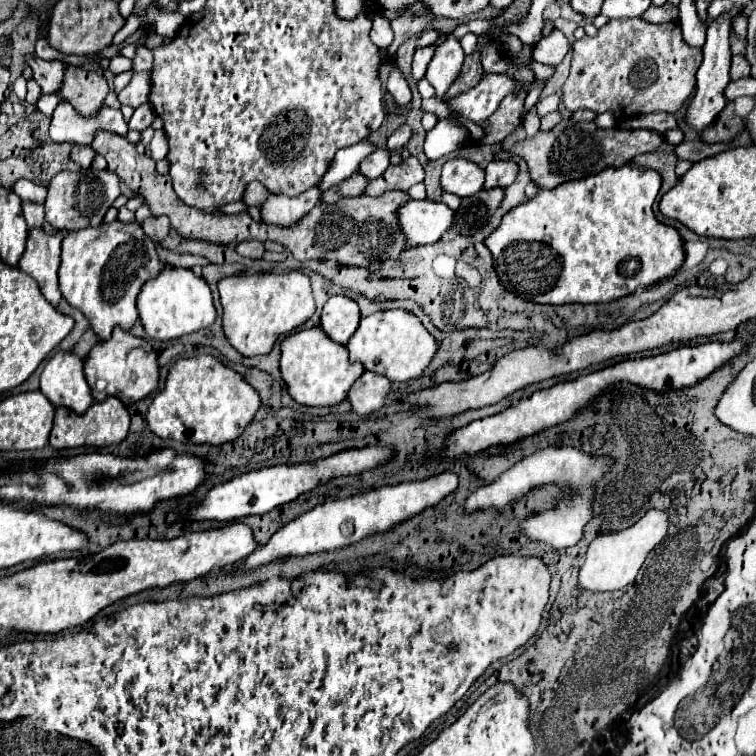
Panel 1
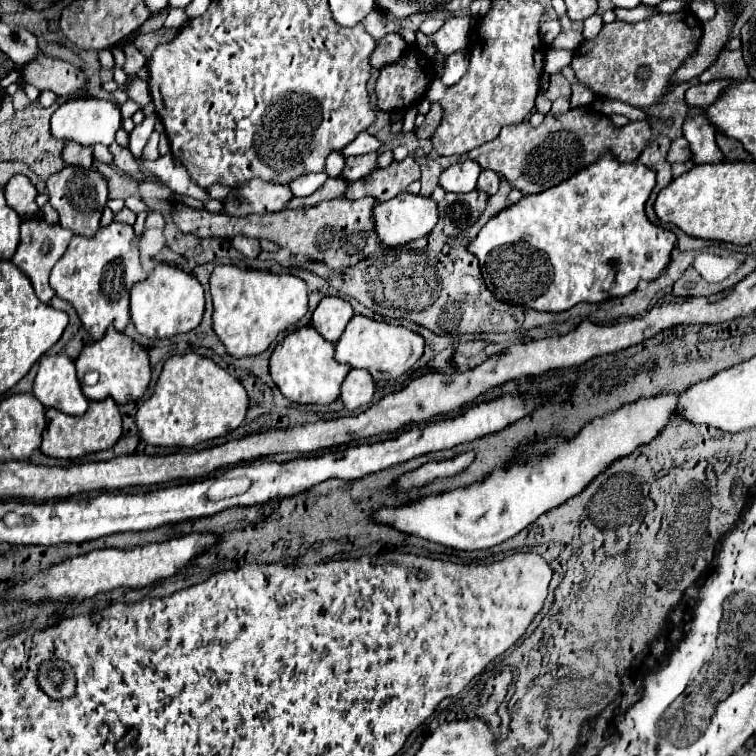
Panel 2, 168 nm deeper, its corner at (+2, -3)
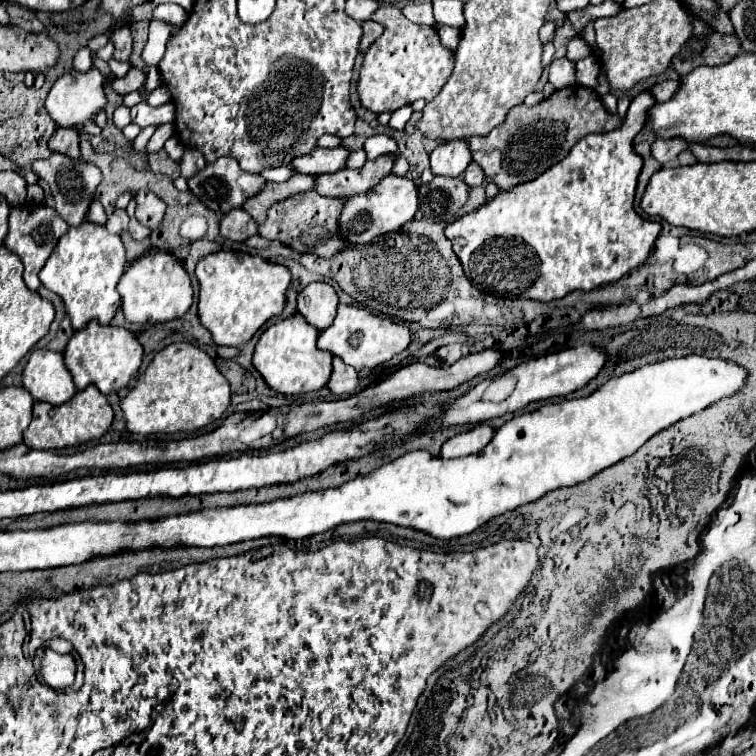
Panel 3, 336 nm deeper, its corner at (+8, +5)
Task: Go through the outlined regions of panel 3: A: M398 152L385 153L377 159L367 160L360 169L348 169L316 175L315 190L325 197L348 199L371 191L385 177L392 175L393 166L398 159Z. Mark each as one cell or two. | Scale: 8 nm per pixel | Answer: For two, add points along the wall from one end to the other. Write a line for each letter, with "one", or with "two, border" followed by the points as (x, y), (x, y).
A: one

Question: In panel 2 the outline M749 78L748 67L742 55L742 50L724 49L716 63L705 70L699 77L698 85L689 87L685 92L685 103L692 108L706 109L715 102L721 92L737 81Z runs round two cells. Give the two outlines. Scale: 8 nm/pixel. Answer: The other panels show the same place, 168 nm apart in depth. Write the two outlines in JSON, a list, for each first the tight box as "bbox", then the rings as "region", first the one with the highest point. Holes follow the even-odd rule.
[{"bbox":[699,49,749,84],"region":[[[724,49],[716,63],[705,70],[699,77],[701,83],[707,84],[710,81],[730,79],[733,81],[744,81],[749,78],[748,67],[742,55],[742,50]]]},{"bbox":[685,79,736,109],"region":[[[722,79],[716,81],[710,81],[707,84],[699,83],[689,87],[685,92],[685,103],[692,108],[706,109],[711,103],[715,102],[717,97],[721,95],[721,92],[725,90],[736,81],[730,79]]]}]

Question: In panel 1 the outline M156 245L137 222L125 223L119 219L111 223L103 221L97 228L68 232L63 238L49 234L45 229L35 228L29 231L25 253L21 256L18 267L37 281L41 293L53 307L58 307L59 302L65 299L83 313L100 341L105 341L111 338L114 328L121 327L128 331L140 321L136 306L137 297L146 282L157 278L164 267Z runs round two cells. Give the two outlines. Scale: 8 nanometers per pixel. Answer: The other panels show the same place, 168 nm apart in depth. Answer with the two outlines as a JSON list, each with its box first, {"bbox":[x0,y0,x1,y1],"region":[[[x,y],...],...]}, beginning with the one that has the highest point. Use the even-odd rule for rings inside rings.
[{"bbox":[58,219,164,341],"region":[[[119,219],[111,223],[103,221],[97,228],[74,230],[62,238],[58,271],[59,291],[68,304],[83,313],[100,341],[111,338],[116,327],[128,331],[140,321],[136,306],[137,297],[146,282],[157,278],[164,267],[159,259],[156,245],[157,243],[145,234],[143,227],[137,222],[125,223]]]},{"bbox":[18,228,63,307],"region":[[[42,228],[30,229],[25,253],[18,267],[31,275],[41,293],[53,307],[58,307],[63,299],[58,287],[62,238],[52,235]]]}]

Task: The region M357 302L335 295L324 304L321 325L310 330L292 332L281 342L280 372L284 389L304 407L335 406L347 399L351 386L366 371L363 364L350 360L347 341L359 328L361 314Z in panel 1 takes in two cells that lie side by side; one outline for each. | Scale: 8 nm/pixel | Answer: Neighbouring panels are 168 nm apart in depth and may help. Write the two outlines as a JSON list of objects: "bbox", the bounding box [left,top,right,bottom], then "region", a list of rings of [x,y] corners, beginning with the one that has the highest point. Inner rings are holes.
[{"bbox":[320,296,362,345],"region":[[[332,296],[324,304],[320,327],[333,342],[346,345],[359,328],[362,317],[359,310],[359,305],[351,298]]]},{"bbox":[280,328,366,407],"region":[[[323,328],[292,332],[281,342],[280,372],[284,389],[304,407],[335,406],[347,399],[351,386],[366,371],[363,364],[350,360],[346,345],[336,344]]]}]

